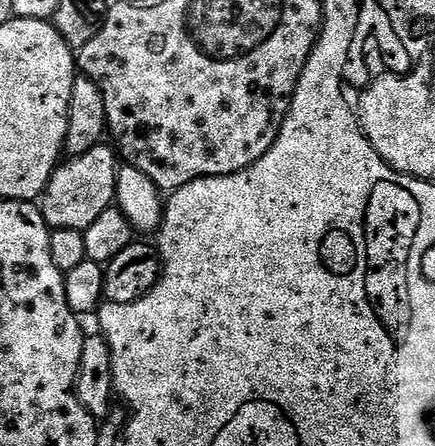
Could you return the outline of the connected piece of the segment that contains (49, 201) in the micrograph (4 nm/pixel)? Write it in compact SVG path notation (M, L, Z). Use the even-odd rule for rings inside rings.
M108 142L96 144L81 156L65 159L52 173L50 182L44 187L44 192L38 201L40 213L44 215L44 221L48 224L49 229L70 228L83 232L85 228L90 226L90 222L94 222L102 214L102 210L113 207L116 198L117 171L118 153L115 147Z

